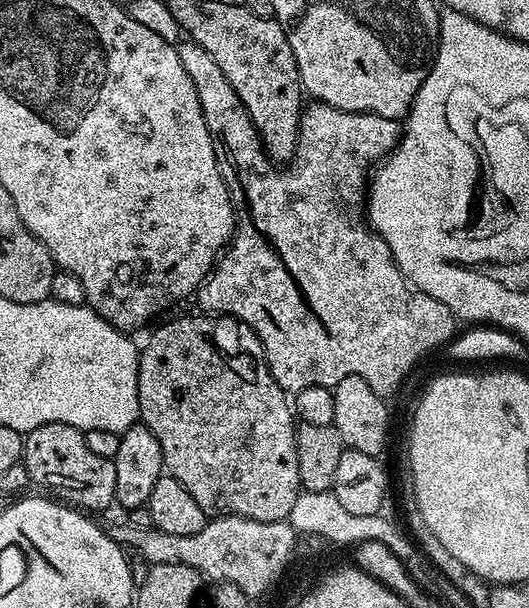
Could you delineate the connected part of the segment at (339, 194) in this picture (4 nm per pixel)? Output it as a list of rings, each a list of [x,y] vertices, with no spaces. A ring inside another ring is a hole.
[[[190,41],[182,42],[177,52],[179,61],[183,61],[183,69],[187,69],[187,77],[191,77],[191,85],[195,85],[207,129],[213,134],[220,150],[233,158],[243,203],[265,207],[263,201],[269,199],[267,195],[275,193],[279,195],[279,201],[299,203],[305,209],[313,207],[313,225],[307,225],[307,229],[315,231],[315,237],[307,237],[307,281],[299,283],[279,247],[277,251],[233,251],[226,247],[205,282],[195,292],[195,300],[201,306],[198,308],[205,313],[231,315],[243,320],[259,337],[271,377],[275,377],[277,384],[286,393],[295,393],[311,385],[333,388],[336,383],[343,381],[343,377],[358,375],[367,381],[367,385],[371,385],[371,389],[375,389],[377,395],[390,397],[395,394],[401,382],[408,377],[409,370],[428,351],[441,346],[444,348],[454,338],[458,330],[456,327],[459,326],[451,309],[447,309],[443,301],[435,301],[435,297],[417,290],[405,278],[391,249],[387,249],[387,241],[383,241],[383,237],[379,237],[367,225],[362,212],[361,215],[357,212],[357,206],[360,203],[362,206],[367,191],[369,163],[380,164],[389,152],[397,148],[402,124],[396,119],[372,115],[370,111],[344,111],[326,103],[310,102],[310,107],[308,104],[304,108],[301,117],[301,126],[307,129],[307,137],[298,142],[292,163],[284,168],[285,175],[280,175],[277,172],[280,170],[265,156],[265,146],[247,109],[239,101],[235,89],[219,65],[215,65],[211,59],[211,53]],[[273,187],[281,187],[281,191],[277,193]]]

